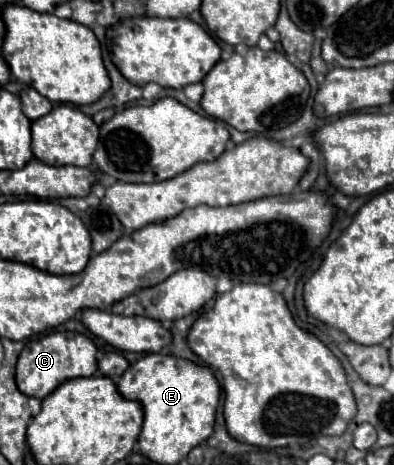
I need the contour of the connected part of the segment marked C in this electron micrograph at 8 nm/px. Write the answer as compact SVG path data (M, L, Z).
M54 331L42 339L26 343L16 363L16 385L24 395L44 399L60 383L74 377L92 377L96 371L96 345L90 337L74 331Z

